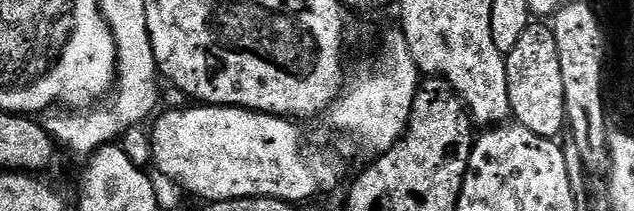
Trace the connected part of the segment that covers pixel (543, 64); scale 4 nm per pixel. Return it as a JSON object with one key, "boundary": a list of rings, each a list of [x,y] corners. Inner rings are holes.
{"boundary":[[[541,21],[530,22],[529,28],[519,37],[519,42],[511,53],[505,56],[505,68],[507,69],[507,93],[509,94],[509,110],[512,118],[521,126],[531,129],[531,133],[539,133],[539,137],[557,139],[560,131],[566,130],[565,122],[565,98],[563,97],[563,77],[559,69],[559,57],[557,46],[553,40],[553,28]]]}

